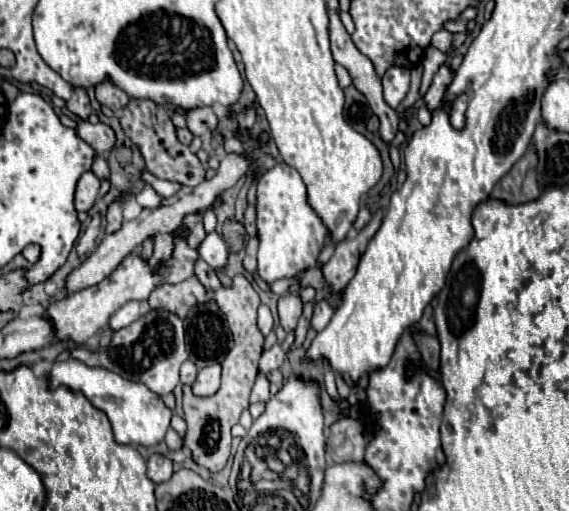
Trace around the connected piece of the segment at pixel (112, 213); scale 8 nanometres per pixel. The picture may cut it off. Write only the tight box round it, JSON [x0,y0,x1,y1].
[106,201,122,233]

